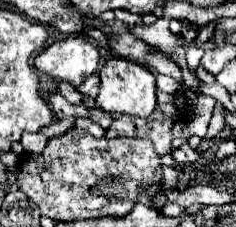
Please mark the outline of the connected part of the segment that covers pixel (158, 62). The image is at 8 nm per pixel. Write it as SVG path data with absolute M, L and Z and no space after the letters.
M149 51L149 53L145 55L145 63L147 63L153 71L173 77L177 83L183 83L183 79L181 79L181 69L179 69L171 59L167 59L161 51L153 51L153 53Z

